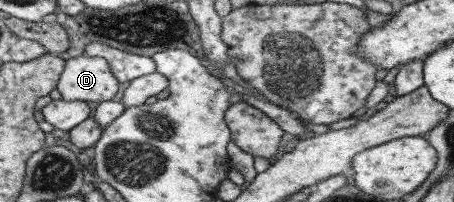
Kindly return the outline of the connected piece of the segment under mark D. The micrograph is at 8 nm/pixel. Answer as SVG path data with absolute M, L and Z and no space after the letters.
M76 56L65 60L56 89L66 102L105 102L112 99L119 82L101 57Z

